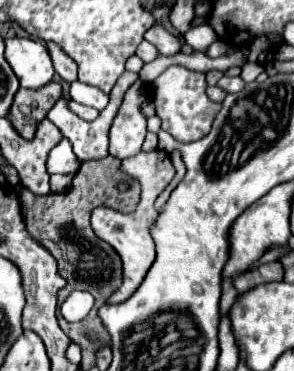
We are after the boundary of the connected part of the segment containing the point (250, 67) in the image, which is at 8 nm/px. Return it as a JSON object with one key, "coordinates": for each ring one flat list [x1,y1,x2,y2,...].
{"coordinates":[[254,60,254,62,246,62,246,64,242,66,242,74,240,74,240,76,242,76,244,82,252,82,252,80,256,80,258,74,264,72,264,69,264,64,260,64,260,62,256,62,256,60]]}

